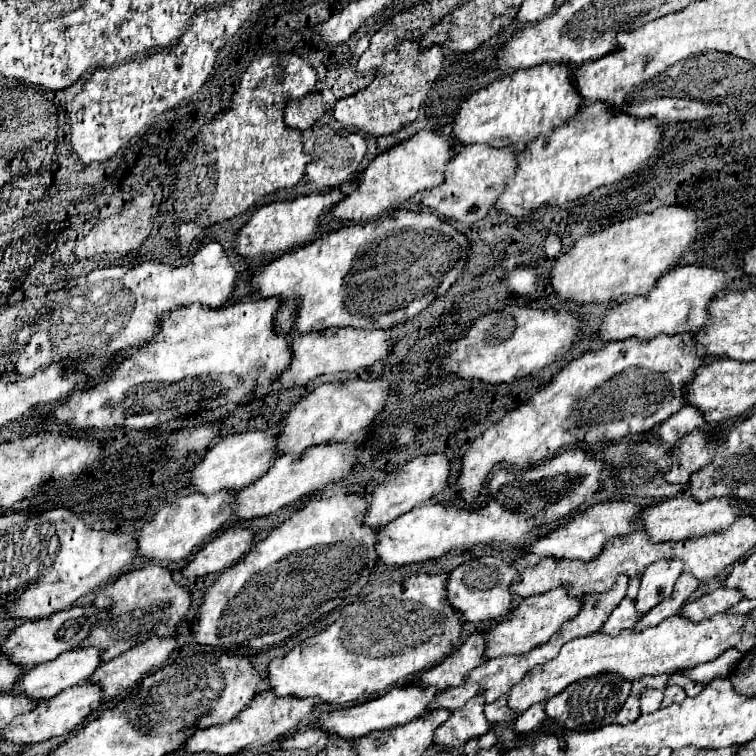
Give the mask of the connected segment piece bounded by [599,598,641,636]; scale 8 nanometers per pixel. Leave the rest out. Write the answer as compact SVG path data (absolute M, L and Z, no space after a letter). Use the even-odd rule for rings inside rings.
M623 598L599 632L607 632L607 636L615 636L615 632L621 632L623 628L633 628L639 622L639 618L641 616L637 614L633 600Z

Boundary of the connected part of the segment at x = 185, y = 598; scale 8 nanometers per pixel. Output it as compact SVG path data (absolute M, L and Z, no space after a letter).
M143 566L139 570L131 570L121 574L113 584L103 586L93 602L97 608L111 608L107 616L101 618L99 628L87 636L83 646L99 646L105 650L103 658L111 660L121 652L127 652L135 644L141 644L149 636L167 636L175 630L175 626L185 620L191 606L191 592L185 586L175 584L171 570L163 566Z

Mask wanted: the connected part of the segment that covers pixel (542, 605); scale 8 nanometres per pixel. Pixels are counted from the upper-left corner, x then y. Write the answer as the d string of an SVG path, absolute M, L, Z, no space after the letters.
M563 584L563 586L559 586L559 588L555 588L547 594L529 596L517 608L513 608L511 614L503 622L491 624L491 628L487 630L485 656L487 658L497 658L497 656L503 656L503 654L521 656L521 654L527 654L529 650L541 646L543 642L547 642L561 628L563 622L567 622L567 620L571 620L579 614L581 598L571 596L569 590L571 588L567 588L567 584Z

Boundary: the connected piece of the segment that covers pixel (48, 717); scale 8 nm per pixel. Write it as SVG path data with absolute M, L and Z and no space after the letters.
M85 682L79 686L71 686L63 692L59 692L59 696L53 696L49 700L41 700L39 706L23 716L17 716L3 732L3 740L13 742L13 744L33 744L33 742L41 742L41 740L49 740L49 738L59 738L65 736L69 732L73 732L79 724L85 722L85 718L97 710L97 706L101 704L101 686L95 682Z

